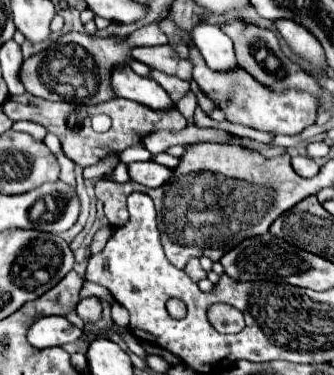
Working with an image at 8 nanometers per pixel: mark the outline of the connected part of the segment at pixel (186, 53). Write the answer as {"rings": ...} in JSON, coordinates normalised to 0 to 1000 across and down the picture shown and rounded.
{"rings":[[[515,117],[515,133],[527,139],[527,149],[575,165],[581,176],[575,208],[587,213],[599,240],[641,272],[641,283],[677,304],[677,320],[695,331],[749,336],[760,347],[784,347],[808,357],[886,363],[910,341],[934,336],[952,315],[952,272],[940,272],[940,256],[928,256],[928,245],[904,245],[880,235],[856,245],[808,245],[790,224],[772,224],[772,213],[760,213],[760,203],[749,203],[725,181],[701,181],[701,192],[629,187],[581,123]]]}

